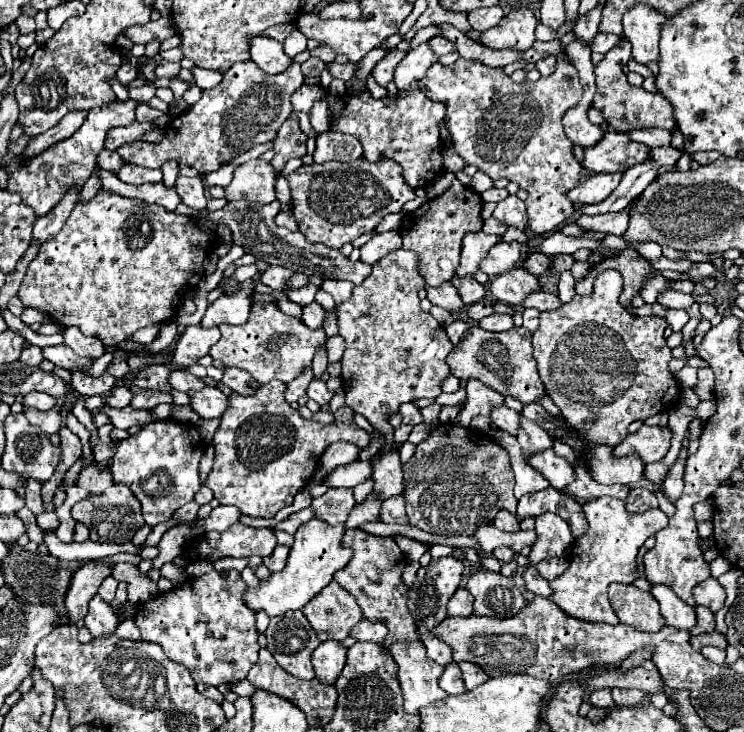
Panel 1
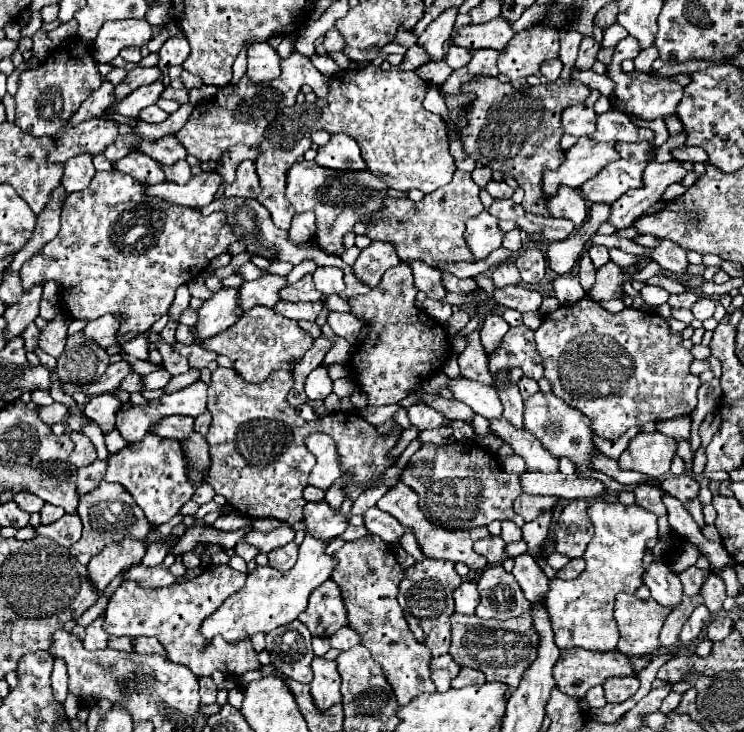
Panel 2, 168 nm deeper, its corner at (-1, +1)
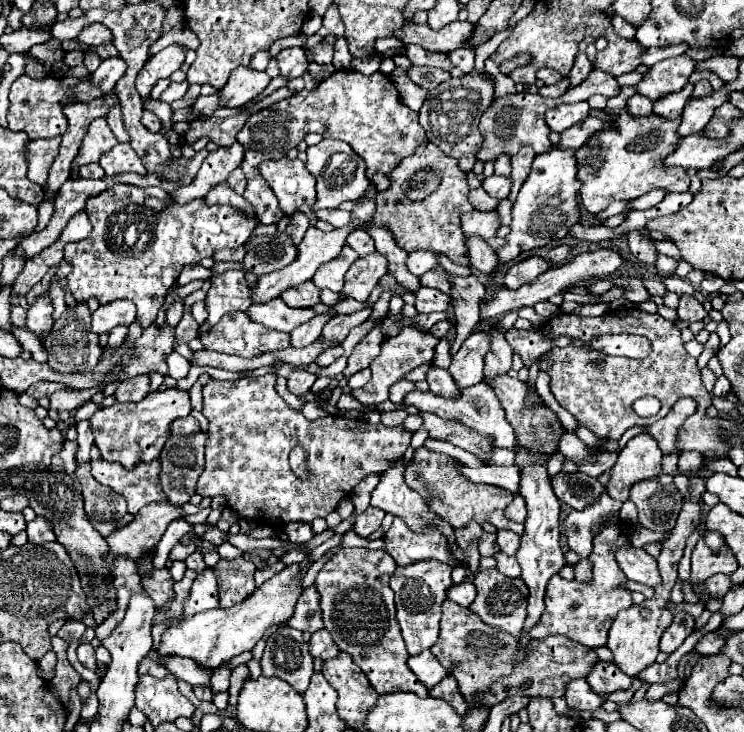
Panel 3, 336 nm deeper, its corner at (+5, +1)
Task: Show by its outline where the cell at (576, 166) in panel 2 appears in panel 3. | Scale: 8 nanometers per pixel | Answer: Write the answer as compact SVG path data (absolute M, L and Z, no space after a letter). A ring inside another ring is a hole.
M552 148L550 152L536 156L532 162L532 170L526 182L522 184L512 208L512 224L510 224L512 232L506 236L508 244L496 252L500 256L500 264L514 260L522 252L562 240L568 234L568 228L574 222L578 222L576 220L578 190L580 190L580 180L578 180L576 150Z

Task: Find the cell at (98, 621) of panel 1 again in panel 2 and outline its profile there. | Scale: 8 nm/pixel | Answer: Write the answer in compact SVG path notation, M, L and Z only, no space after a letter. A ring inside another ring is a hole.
M96 618L88 628L86 628L86 636L84 636L84 648L86 650L102 650L106 648L108 642L108 634L102 630L102 618Z

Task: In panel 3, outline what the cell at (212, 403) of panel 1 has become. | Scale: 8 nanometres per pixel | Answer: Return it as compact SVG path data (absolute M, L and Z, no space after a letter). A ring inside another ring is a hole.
M168 388L164 392L150 392L140 402L116 402L114 406L102 408L90 418L90 424L102 458L132 468L132 464L138 464L140 460L154 460L160 456L168 438L168 424L176 418L188 416L190 412L190 394L186 390Z

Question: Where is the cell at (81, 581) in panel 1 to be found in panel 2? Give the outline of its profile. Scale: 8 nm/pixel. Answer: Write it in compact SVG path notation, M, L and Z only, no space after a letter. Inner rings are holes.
M122 540L120 544L108 544L88 562L88 576L96 590L102 590L112 582L112 578L126 566L136 566L146 554L146 540Z

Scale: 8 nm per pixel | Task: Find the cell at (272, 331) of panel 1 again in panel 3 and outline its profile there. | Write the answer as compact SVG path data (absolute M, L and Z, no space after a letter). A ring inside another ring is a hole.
M232 312L220 324L212 326L200 336L206 350L234 354L240 358L254 358L266 352L284 350L290 346L290 334L268 330L248 318L246 312Z

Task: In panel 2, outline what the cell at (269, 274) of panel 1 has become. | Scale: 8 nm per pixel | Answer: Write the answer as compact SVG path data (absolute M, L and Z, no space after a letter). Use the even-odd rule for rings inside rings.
M310 274L304 276L300 282L286 286L280 292L280 298L288 300L288 302L316 302L316 300L320 300L320 296L322 294L314 288L314 282L312 282Z

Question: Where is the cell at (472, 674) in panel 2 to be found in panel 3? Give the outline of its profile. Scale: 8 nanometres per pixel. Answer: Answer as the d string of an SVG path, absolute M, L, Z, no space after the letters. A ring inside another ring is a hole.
M448 674L440 684L436 684L436 686L430 690L430 694L432 694L434 698L444 698L444 700L448 700L452 706L456 706L458 712L468 712L468 704L466 704L464 698L460 696L460 694L462 694L462 692L460 692L460 686L458 686L458 682L456 682L456 678L454 678L452 674Z

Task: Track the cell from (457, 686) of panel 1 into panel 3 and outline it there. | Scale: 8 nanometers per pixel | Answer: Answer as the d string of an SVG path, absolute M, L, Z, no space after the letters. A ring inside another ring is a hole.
M428 650L428 652L420 652L416 656L408 658L408 666L410 670L420 678L420 682L430 690L434 688L448 672L444 670L444 666L438 662L438 658Z

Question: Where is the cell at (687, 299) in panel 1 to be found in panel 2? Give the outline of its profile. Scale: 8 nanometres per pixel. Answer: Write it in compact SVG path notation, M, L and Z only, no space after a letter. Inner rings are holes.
M644 286L642 290L640 290L640 296L642 296L642 300L646 302L646 304L650 304L650 306L660 306L660 304L664 304L664 302L668 302L668 292L664 290L664 288L658 288L658 286Z

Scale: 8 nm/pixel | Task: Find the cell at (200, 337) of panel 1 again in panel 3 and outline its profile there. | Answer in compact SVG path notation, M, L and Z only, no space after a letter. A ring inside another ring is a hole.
M228 270L224 274L212 276L212 286L206 294L206 310L208 324L214 326L222 316L234 310L246 310L252 302L248 302L248 284L244 280L242 270Z

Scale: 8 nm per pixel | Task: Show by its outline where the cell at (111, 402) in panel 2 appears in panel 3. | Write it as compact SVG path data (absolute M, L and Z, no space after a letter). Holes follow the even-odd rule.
M80 420L76 424L78 430L78 452L76 452L76 460L78 464L84 460L90 460L90 448L94 444L94 436L92 436L92 428L90 428L90 420Z

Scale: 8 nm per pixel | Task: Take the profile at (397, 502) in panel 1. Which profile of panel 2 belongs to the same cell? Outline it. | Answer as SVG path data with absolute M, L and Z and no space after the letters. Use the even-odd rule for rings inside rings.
M368 508L368 512L364 514L364 524L368 528L370 534L380 536L386 544L398 544L398 538L406 532L410 532L408 528L404 528L402 524L398 524L398 520L394 520L394 516L382 512L380 508Z

